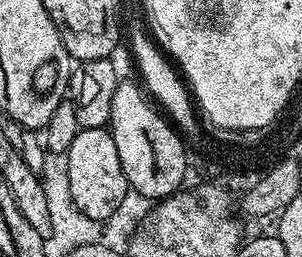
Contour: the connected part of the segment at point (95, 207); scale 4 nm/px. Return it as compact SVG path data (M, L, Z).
M79 129L76 140L65 153L68 160L68 184L72 188L72 200L84 216L105 223L122 206L128 195L124 168L120 168L120 152L116 152L116 140L109 129Z

